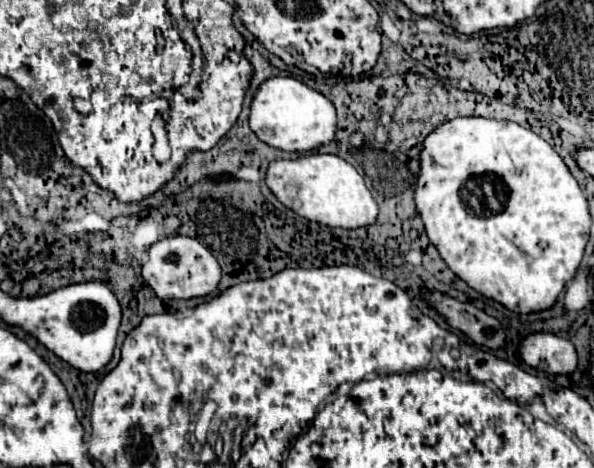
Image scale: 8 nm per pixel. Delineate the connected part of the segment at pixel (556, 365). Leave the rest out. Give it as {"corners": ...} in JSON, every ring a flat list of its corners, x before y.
{"corners":[[536,333,522,339,520,355,526,365,552,375,568,375,578,367,576,347,552,333]]}

